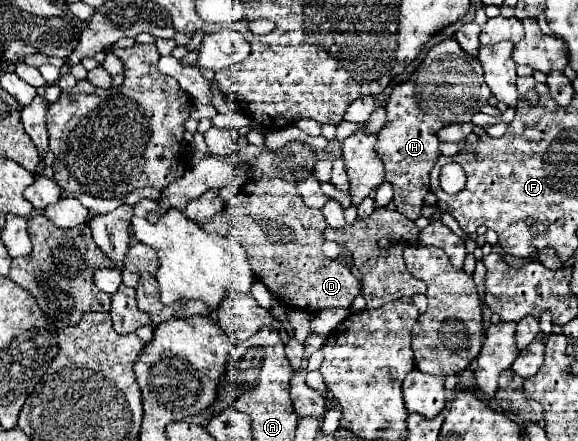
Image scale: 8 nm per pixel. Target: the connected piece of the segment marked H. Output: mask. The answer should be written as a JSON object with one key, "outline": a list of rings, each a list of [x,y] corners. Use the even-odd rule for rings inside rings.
{"outline":[[[446,39],[438,45],[434,45],[418,71],[402,85],[396,85],[390,93],[390,99],[386,103],[386,123],[378,131],[378,143],[376,143],[376,153],[380,161],[384,163],[384,175],[386,181],[394,187],[394,203],[396,211],[400,211],[404,217],[410,221],[420,217],[420,209],[424,205],[424,195],[430,191],[430,169],[434,167],[436,159],[440,157],[438,149],[438,131],[448,125],[448,123],[466,123],[474,113],[480,111],[484,103],[488,103],[490,89],[484,83],[484,71],[478,59],[466,55],[462,47],[458,45],[456,39]]]}

